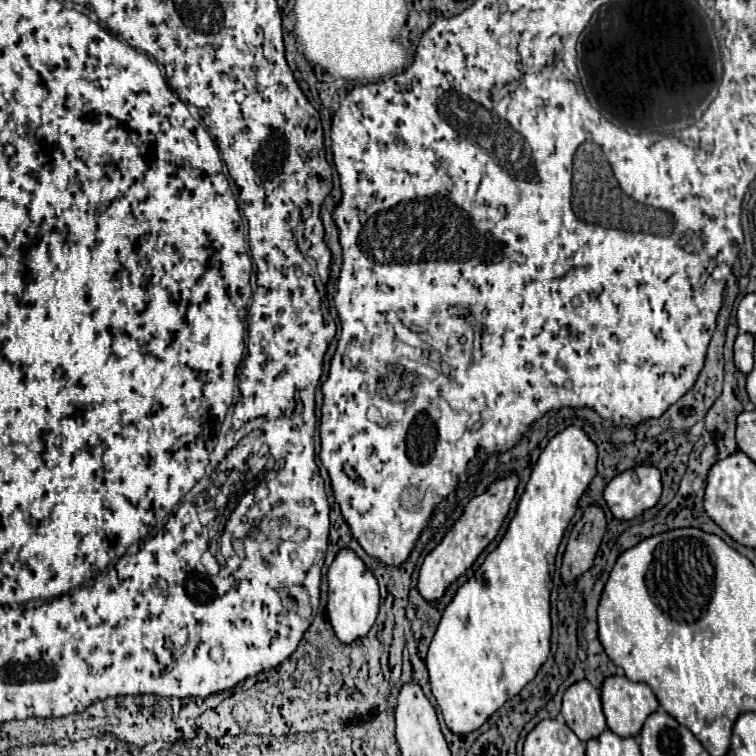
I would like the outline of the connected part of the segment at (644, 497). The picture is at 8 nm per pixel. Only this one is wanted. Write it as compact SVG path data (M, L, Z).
M638 464L614 476L606 490L604 500L612 514L620 520L632 520L644 510L652 508L662 494L660 470L652 464Z

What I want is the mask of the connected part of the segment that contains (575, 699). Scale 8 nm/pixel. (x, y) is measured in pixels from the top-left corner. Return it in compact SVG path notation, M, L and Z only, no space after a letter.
M580 680L564 692L560 714L582 742L606 730L606 718L602 714L600 704L600 690L594 688L588 680Z

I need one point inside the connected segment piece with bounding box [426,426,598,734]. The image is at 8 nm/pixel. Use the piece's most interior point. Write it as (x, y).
(494, 635)

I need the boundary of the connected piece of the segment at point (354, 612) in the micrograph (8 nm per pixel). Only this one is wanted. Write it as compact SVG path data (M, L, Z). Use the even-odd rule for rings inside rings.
M342 548L334 562L328 568L328 618L336 632L336 636L350 644L356 638L362 638L368 634L368 630L374 626L378 606L380 606L380 594L378 594L378 580L376 576L366 568L364 560L350 548Z

